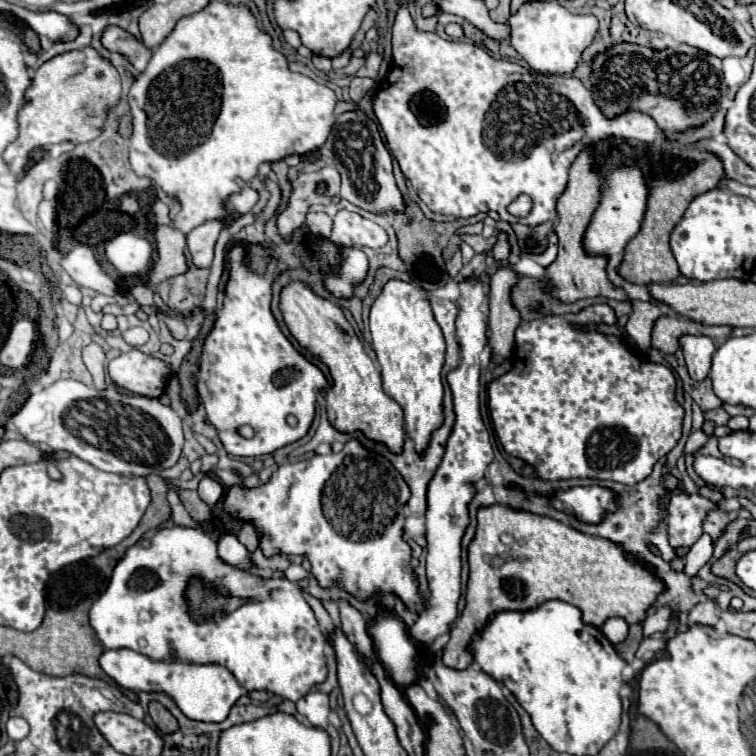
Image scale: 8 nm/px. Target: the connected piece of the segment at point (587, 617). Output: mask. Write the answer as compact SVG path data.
M482 505L476 513L478 525L474 539L468 545L468 565L470 565L470 579L466 591L466 607L462 615L456 619L454 629L450 631L450 639L444 647L442 661L446 667L452 669L468 669L472 663L472 655L468 653L468 643L472 635L488 621L488 615L504 609L532 609L548 599L566 601L582 611L582 621L594 627L600 627L608 617L622 617L628 623L642 623L646 619L646 607L656 601L656 595L662 591L662 583L650 575L650 571L642 569L636 563L630 563L626 555L610 541L592 537L572 527L542 517L530 511L512 509L506 505Z

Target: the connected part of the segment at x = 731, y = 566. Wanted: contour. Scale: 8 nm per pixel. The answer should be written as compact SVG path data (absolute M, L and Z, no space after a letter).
M728 551L724 557L720 557L716 563L714 563L714 569L712 569L716 575L722 575L722 577L728 577L732 579L734 583L742 585L740 579L736 577L736 555L734 551Z

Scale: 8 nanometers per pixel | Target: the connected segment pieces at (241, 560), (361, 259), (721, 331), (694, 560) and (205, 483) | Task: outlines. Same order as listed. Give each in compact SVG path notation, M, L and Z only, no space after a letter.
M230 533L223 534L218 541L218 555L226 563L235 567L248 567L250 555L238 538Z
M344 247L342 249L342 263L340 269L332 275L328 275L326 287L340 299L348 299L352 295L354 283L362 281L368 269L368 259L364 251L356 247Z
M660 317L652 331L652 347L660 349L662 353L676 353L680 347L680 337L684 335L708 335L708 337L722 337L726 339L732 327L718 327L718 325L704 325L690 321L686 317Z
M703 533L702 537L696 541L696 545L690 549L690 561L684 567L684 573L696 575L698 569L712 557L712 537Z
M204 475L200 479L200 485L198 485L198 495L200 499L206 503L206 505L216 505L216 501L222 499L224 495L224 487L212 477L212 475Z

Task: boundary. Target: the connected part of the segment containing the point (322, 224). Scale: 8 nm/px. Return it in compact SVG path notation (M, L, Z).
M308 211L308 213L306 213L306 225L310 227L312 235L328 237L330 231L332 231L332 217L326 215L326 213L314 213L314 211Z

